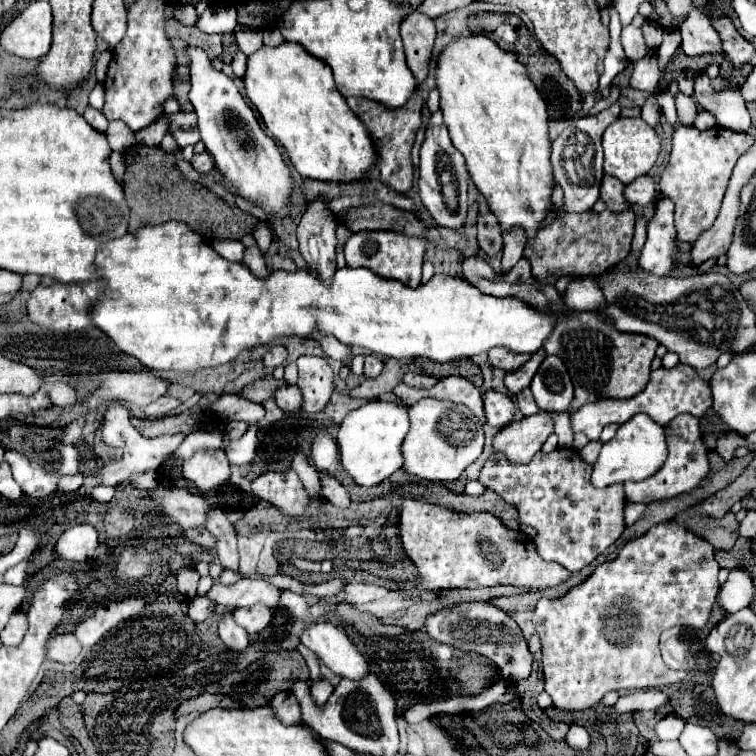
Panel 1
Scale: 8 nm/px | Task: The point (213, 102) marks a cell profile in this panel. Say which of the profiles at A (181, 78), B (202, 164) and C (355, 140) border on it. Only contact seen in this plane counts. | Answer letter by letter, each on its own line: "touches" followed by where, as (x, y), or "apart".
A: touches (188, 85)
B: touches (211, 155)
C: touches (272, 139)

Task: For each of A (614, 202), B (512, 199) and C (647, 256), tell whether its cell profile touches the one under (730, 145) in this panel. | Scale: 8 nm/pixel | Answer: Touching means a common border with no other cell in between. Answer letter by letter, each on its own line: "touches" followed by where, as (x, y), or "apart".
A: apart
B: apart
C: touches (674, 212)

